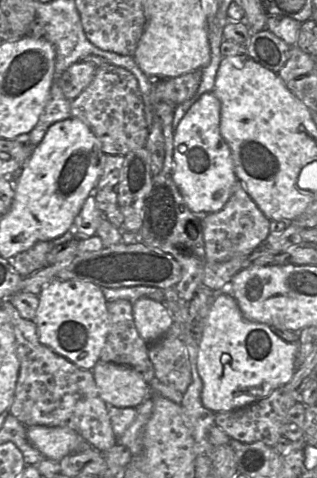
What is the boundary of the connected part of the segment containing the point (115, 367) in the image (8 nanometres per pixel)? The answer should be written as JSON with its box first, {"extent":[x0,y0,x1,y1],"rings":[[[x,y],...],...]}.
{"extent":[90,360,150,408],"rings":[[[99,360],[90,371],[101,398],[108,406],[136,408],[150,398],[149,385],[130,366]]]}

